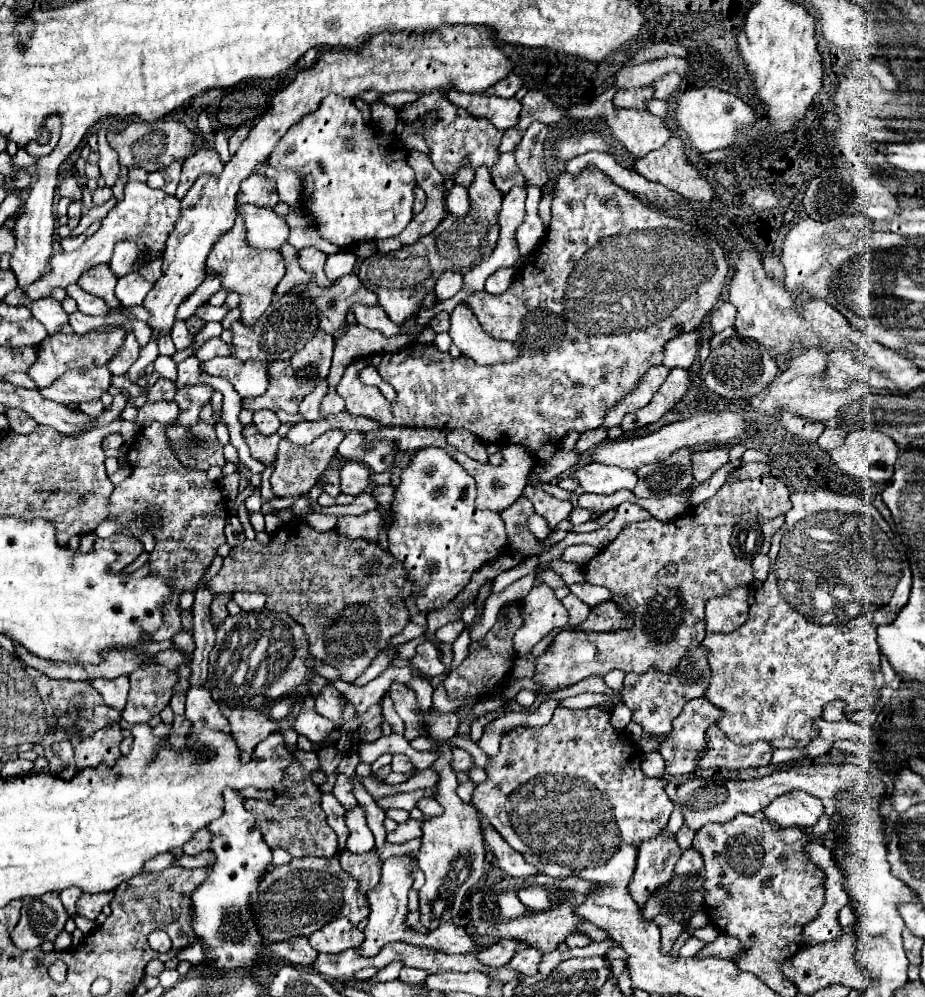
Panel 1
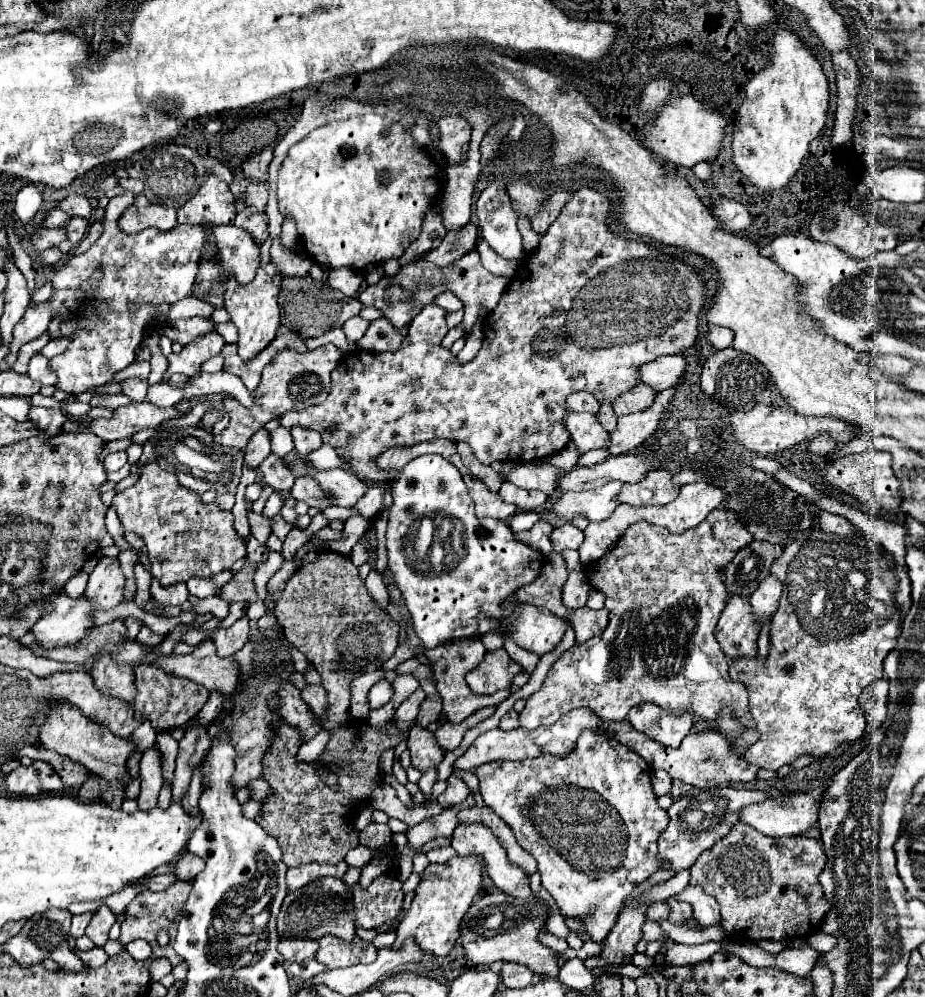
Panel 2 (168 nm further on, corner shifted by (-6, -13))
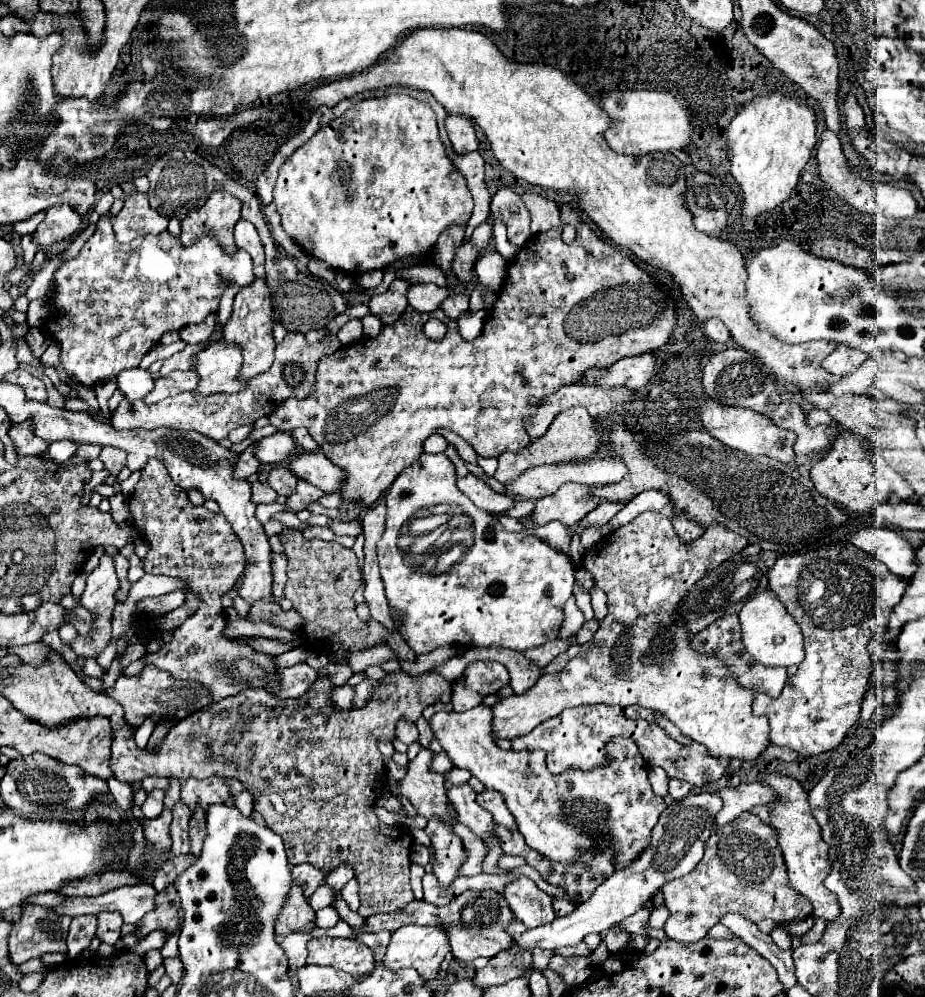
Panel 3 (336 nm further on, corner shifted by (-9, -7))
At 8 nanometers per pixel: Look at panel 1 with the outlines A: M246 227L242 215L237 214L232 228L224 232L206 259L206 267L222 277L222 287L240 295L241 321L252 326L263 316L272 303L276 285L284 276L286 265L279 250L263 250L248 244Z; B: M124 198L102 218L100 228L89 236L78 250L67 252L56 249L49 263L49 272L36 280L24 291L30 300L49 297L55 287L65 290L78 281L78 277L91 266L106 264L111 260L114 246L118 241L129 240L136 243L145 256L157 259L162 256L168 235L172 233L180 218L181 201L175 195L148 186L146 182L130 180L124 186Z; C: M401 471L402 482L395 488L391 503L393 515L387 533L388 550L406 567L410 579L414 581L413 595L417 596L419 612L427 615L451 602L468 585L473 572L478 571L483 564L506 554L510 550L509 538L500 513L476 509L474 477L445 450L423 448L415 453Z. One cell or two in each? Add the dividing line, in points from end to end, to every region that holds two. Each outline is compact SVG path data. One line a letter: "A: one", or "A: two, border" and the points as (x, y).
A: one
B: one
C: one

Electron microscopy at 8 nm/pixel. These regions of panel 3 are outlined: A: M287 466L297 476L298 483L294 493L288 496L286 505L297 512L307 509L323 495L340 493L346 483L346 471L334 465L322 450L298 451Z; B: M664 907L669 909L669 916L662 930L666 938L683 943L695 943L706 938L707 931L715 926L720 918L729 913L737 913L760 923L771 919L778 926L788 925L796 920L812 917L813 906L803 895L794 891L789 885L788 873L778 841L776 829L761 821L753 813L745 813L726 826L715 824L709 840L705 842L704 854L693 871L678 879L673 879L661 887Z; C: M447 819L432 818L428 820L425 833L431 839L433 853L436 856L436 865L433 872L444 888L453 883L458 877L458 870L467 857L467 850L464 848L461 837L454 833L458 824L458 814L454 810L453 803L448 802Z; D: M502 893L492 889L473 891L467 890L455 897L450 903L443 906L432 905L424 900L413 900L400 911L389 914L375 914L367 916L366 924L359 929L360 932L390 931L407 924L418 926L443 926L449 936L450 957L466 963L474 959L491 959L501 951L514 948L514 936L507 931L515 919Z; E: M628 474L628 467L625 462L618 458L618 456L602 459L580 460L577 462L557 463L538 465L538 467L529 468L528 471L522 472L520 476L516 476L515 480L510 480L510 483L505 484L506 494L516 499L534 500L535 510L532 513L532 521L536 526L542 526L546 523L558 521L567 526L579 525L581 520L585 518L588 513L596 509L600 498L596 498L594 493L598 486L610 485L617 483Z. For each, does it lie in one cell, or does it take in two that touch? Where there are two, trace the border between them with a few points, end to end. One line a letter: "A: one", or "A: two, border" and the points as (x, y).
A: two, border (298, 480), (302, 478), (310, 482), (325, 494)
B: one
C: one
D: one
E: two, border (597, 486), (579, 482), (566, 482), (552, 494), (541, 496), (534, 500)

